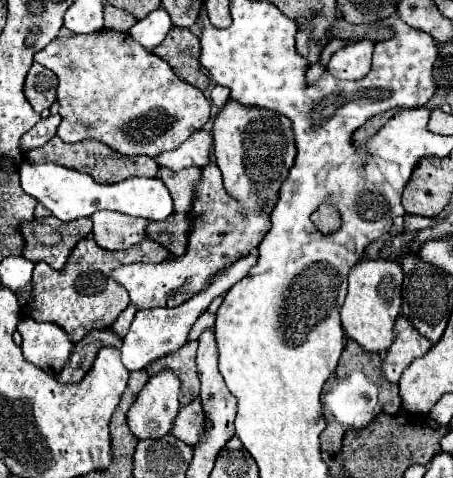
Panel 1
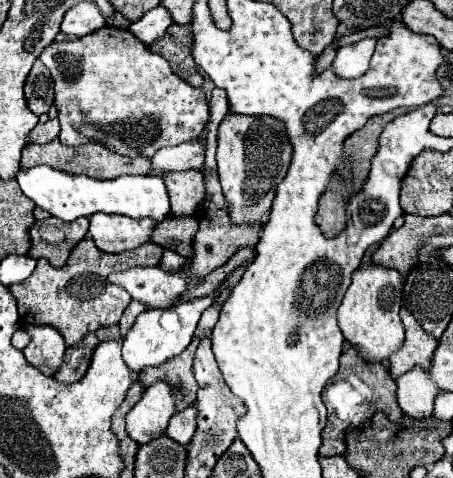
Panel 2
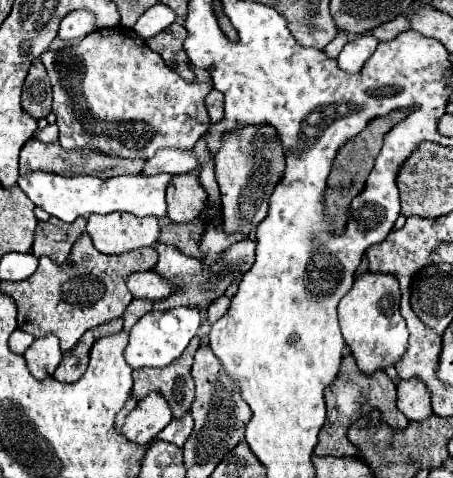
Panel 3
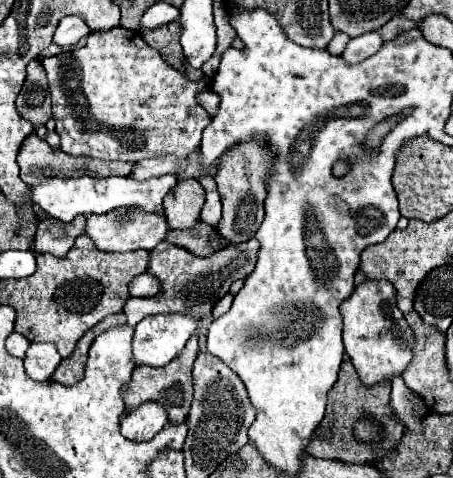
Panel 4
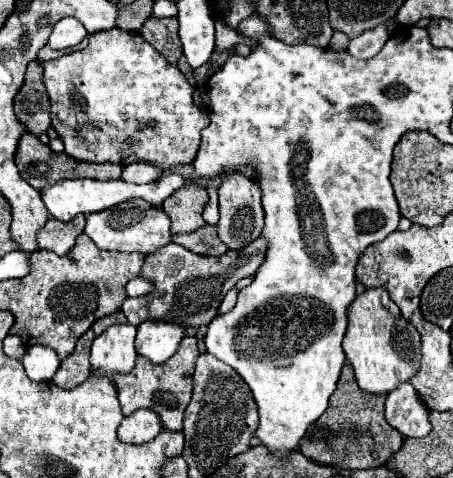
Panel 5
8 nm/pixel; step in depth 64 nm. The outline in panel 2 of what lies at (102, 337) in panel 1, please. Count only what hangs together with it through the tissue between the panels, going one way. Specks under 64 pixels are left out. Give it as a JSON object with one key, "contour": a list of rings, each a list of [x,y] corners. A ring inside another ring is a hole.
{"contour":[[[118,324],[114,326],[106,326],[106,328],[98,328],[90,334],[86,334],[80,344],[74,344],[66,350],[64,354],[64,362],[60,366],[60,370],[54,374],[54,378],[58,382],[64,382],[64,384],[72,384],[72,382],[78,382],[88,366],[90,366],[90,360],[92,360],[92,352],[94,348],[104,342],[104,340],[120,340],[120,328]]]}

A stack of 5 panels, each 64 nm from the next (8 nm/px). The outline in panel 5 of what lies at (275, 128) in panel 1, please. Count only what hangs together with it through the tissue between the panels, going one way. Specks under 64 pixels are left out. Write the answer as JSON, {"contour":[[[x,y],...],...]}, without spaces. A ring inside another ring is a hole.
{"contour":[[[230,172],[222,176],[222,184],[218,188],[218,198],[220,198],[220,220],[216,224],[220,240],[226,244],[228,250],[238,250],[244,244],[254,242],[262,228],[264,228],[264,210],[260,204],[262,192],[258,184],[252,178],[246,178],[242,174]]]}

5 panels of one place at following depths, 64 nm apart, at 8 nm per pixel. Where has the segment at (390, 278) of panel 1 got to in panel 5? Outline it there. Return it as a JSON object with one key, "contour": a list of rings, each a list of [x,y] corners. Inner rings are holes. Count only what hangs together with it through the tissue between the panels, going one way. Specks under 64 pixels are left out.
{"contour":[[[384,288],[364,290],[350,306],[348,332],[344,336],[344,352],[354,368],[358,386],[368,394],[390,394],[398,384],[410,382],[420,368],[420,334],[406,322],[398,306]]]}

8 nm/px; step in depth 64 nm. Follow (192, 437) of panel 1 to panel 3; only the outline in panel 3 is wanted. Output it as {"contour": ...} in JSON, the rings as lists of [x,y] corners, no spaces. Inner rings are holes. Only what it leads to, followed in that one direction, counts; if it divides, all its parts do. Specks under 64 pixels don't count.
{"contour":[[[184,414],[180,420],[172,420],[162,432],[160,432],[160,436],[156,436],[154,440],[158,442],[158,440],[164,440],[164,442],[172,442],[172,444],[176,444],[176,446],[184,446],[184,442],[188,440],[188,436],[190,436],[190,432],[192,432],[192,416],[190,414]]]}

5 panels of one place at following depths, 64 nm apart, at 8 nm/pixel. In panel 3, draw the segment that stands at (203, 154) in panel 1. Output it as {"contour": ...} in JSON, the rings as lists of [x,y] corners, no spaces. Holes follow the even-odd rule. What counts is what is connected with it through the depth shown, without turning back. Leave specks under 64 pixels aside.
{"contour":[[[168,148],[168,150],[160,150],[156,152],[150,160],[146,160],[144,168],[142,168],[142,176],[154,176],[154,174],[186,174],[190,170],[198,168],[198,158],[194,156],[194,152],[178,152],[176,148]]]}

